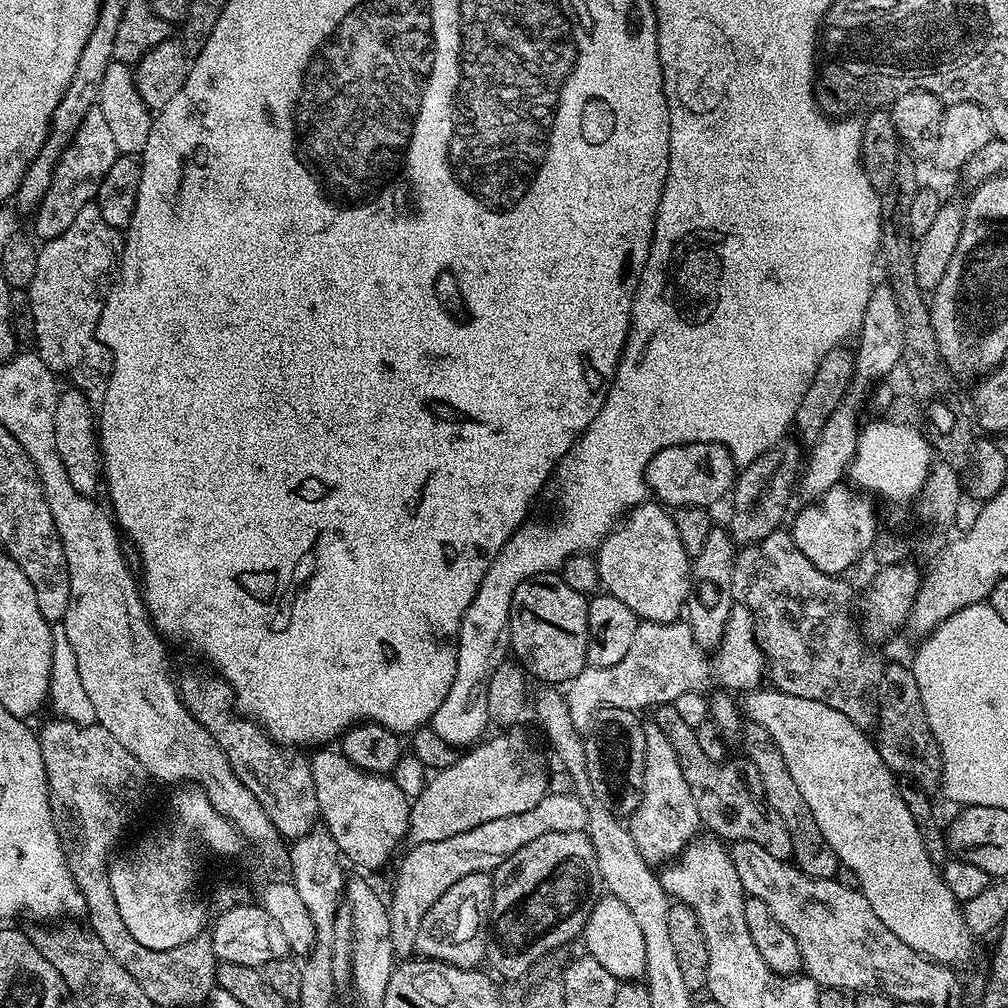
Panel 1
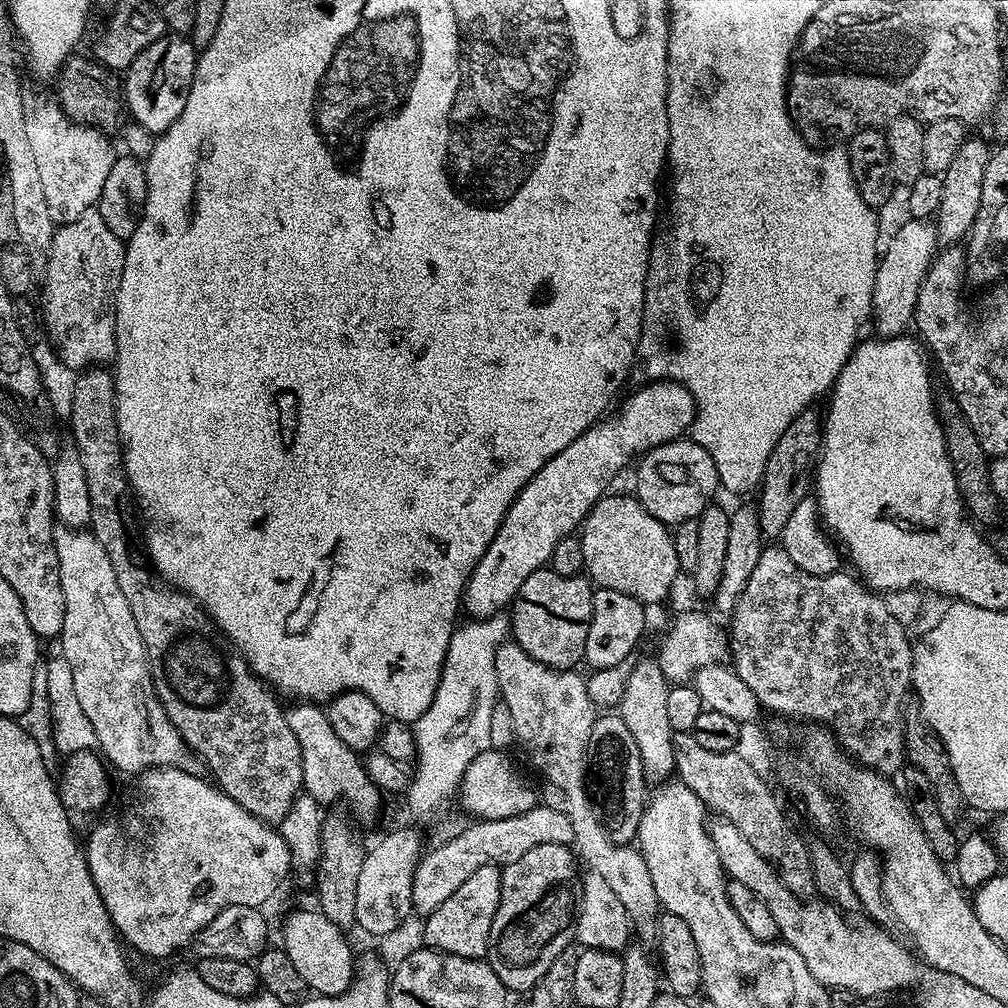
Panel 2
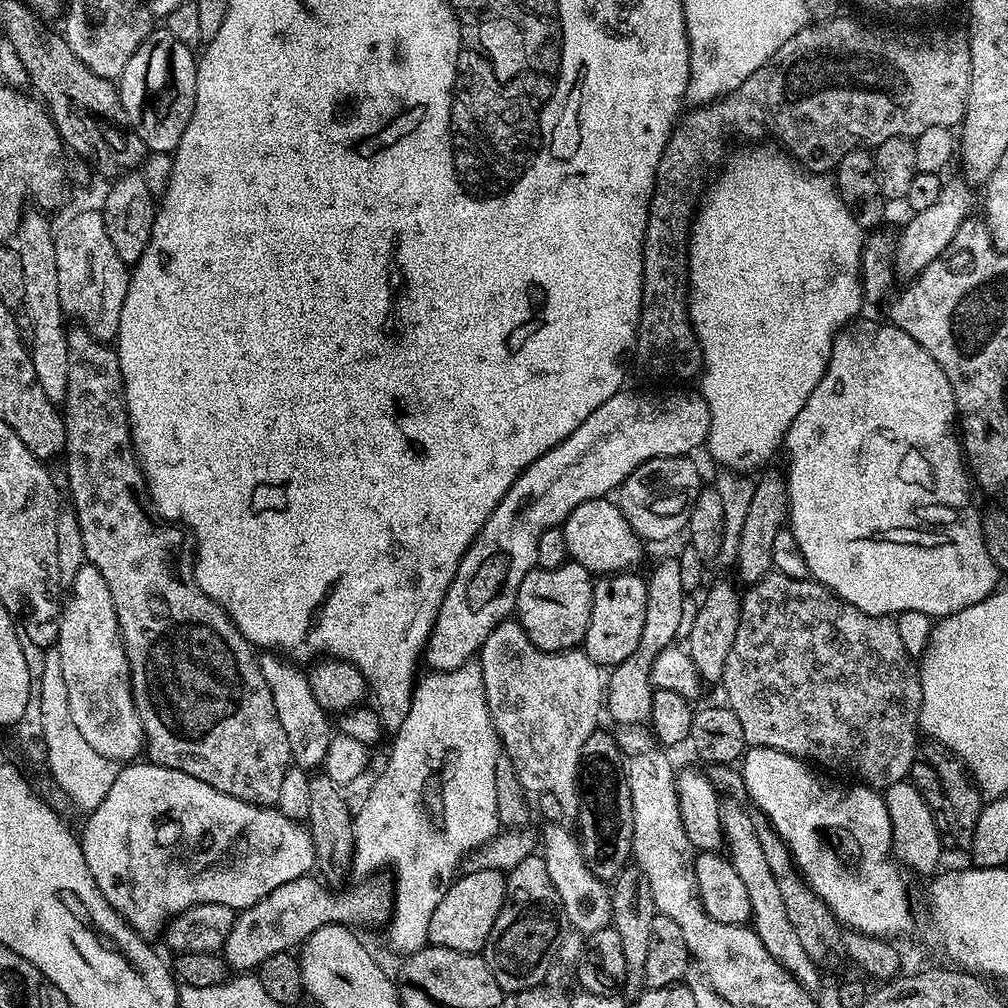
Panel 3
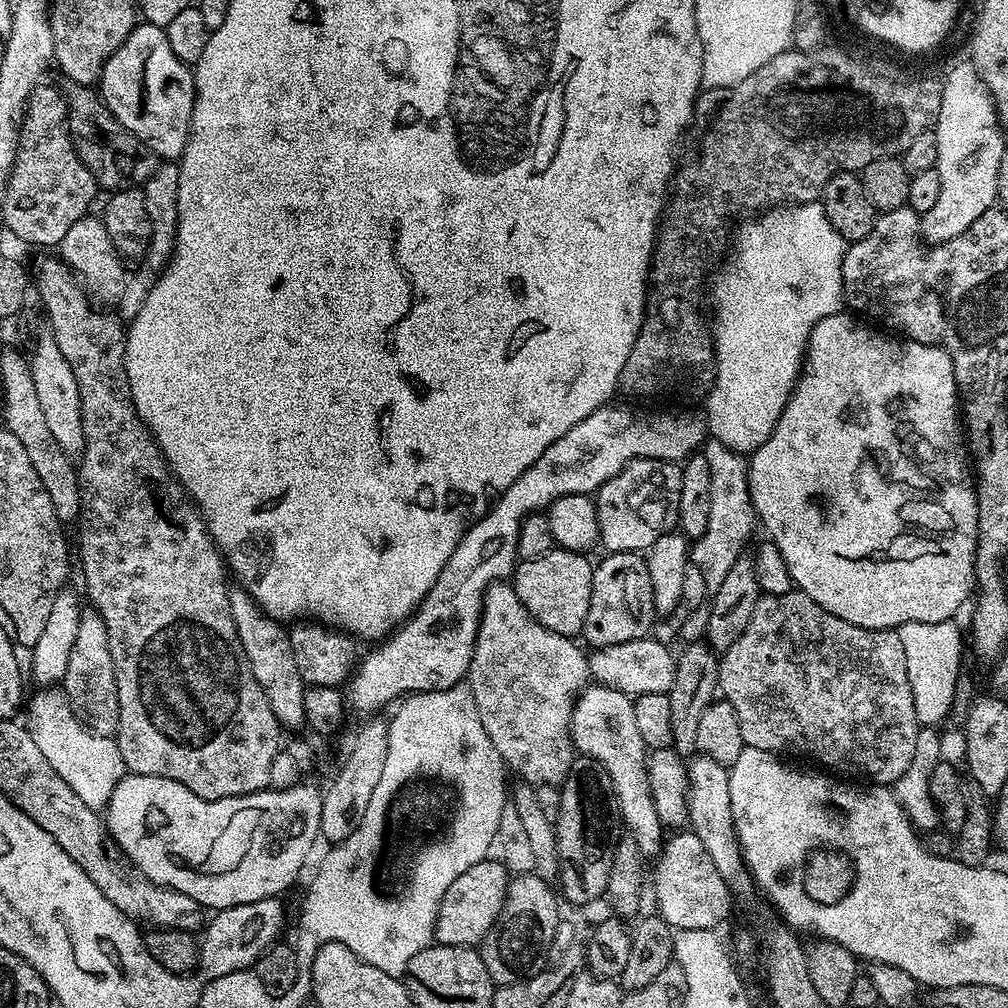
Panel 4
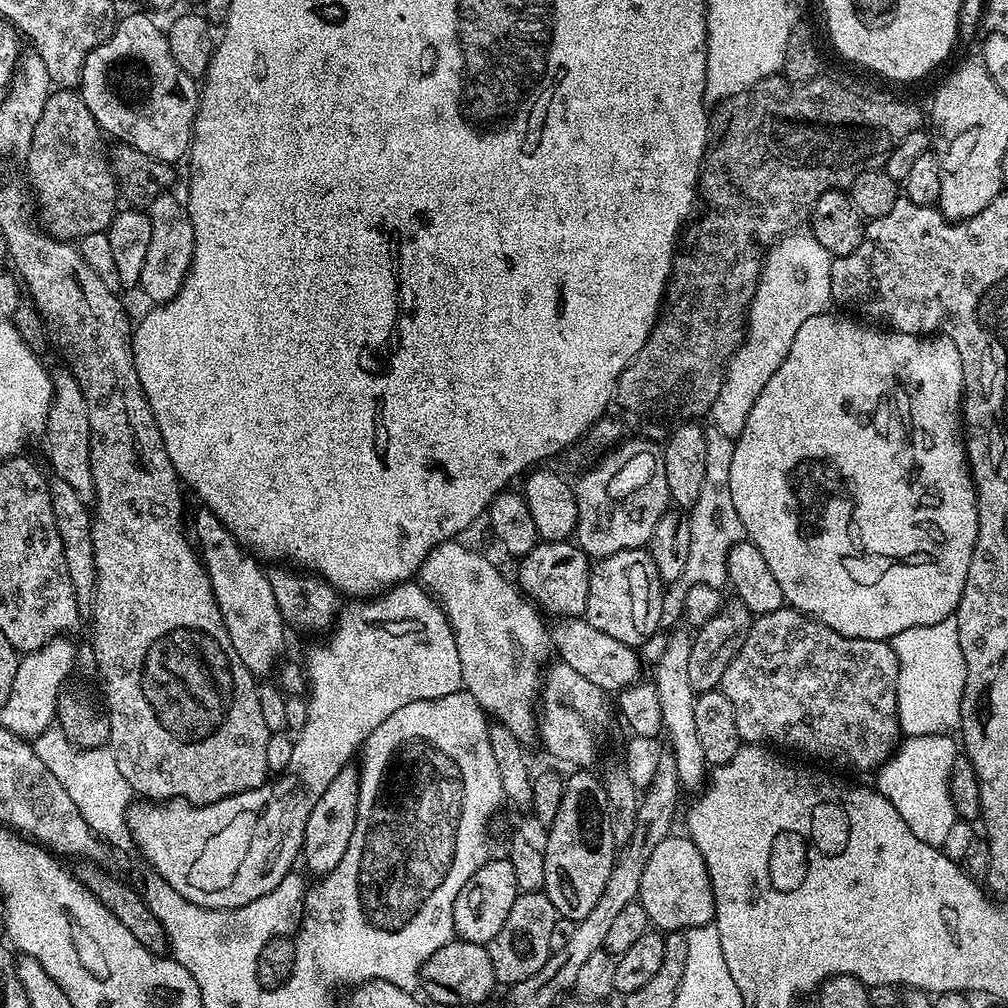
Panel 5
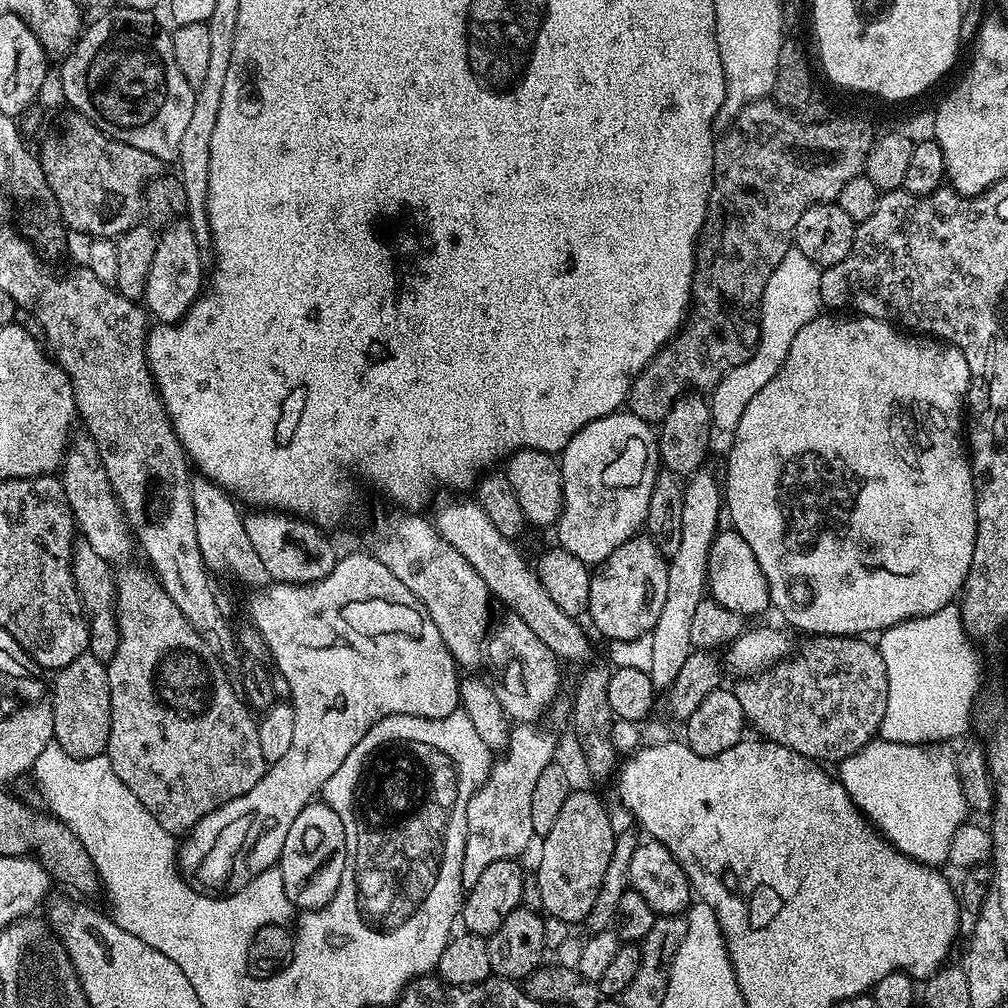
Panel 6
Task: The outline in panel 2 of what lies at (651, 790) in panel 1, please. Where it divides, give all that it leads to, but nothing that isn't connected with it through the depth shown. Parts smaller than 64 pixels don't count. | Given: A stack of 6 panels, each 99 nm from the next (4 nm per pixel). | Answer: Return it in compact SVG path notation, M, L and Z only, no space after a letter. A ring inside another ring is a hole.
M659 663L644 664L637 672L633 671L624 685L624 693L618 705L618 714L622 722L634 734L642 758L645 777L649 781L664 782L675 773L674 746L670 719L667 714L667 694L670 682L665 679Z

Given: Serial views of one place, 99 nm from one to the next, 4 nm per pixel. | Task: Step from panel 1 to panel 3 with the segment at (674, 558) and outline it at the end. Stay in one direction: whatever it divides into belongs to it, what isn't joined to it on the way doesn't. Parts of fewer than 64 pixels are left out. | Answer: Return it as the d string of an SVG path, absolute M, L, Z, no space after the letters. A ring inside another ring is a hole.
M601 498L574 506L563 522L566 550L575 563L593 574L615 574L631 569L640 560L642 541L622 514L619 503Z

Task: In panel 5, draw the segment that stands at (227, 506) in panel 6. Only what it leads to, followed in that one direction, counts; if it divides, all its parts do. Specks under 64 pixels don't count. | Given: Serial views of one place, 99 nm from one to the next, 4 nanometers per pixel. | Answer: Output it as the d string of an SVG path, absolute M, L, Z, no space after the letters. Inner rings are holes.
M203 506L197 507L197 509L194 540L198 545L198 555L204 568L208 571L214 598L218 602L218 610L222 614L222 622L226 626L226 634L230 634L230 642L234 642L234 650L238 650L238 658L242 658L246 670L250 670L252 675L257 678L267 677L264 675L272 671L275 673L281 663L280 655L284 652L284 631L286 631L284 616L278 610L274 590L268 581L268 572L260 569L261 561L243 544L237 542L234 534L230 534L230 530L226 530L224 523L210 509Z

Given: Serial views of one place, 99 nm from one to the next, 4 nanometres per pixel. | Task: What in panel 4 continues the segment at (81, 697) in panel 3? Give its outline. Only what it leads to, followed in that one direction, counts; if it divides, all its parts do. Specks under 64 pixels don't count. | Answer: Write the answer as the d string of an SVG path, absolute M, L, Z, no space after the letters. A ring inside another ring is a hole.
M94 610L81 611L78 638L74 638L74 650L70 650L70 662L66 662L62 687L68 696L72 711L96 735L112 736L115 733L118 726L118 694L114 664L110 658L104 620Z

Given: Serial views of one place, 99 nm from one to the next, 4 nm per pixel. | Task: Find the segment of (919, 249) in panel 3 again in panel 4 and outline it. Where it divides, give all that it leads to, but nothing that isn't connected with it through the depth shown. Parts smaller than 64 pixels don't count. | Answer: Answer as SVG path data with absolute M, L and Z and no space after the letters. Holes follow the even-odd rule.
M970 62L954 65L942 80L934 131L938 142L936 169L938 178L942 178L942 190L937 204L920 216L920 234L929 245L958 238L998 200L998 170L1006 144L992 96Z

